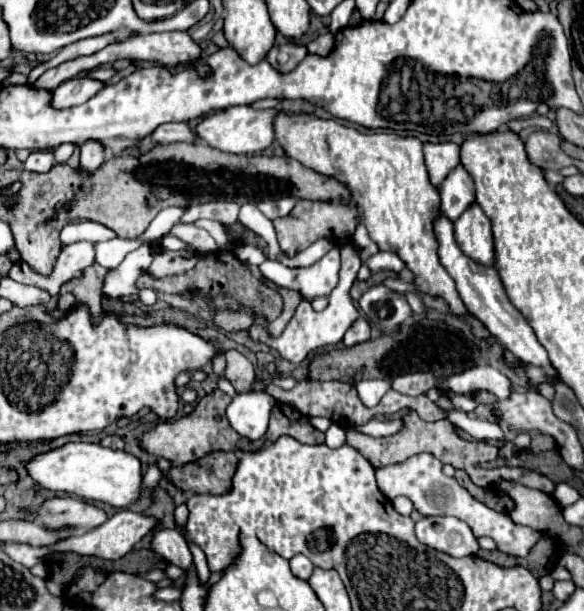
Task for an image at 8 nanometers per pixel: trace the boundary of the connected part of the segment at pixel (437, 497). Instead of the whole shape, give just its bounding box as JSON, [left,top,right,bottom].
[376,454,542,556]

